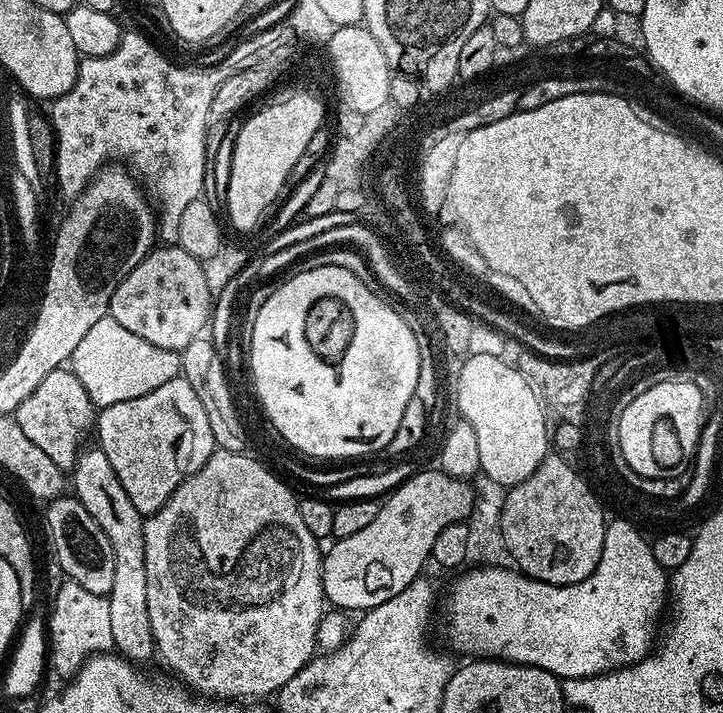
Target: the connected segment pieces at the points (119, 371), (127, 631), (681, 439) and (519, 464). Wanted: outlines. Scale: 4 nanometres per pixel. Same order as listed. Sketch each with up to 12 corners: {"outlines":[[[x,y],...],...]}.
{"outlines":[[[109,315],[70,367],[97,409],[181,375],[180,353]],[[85,447],[70,488],[114,546],[115,651],[156,652],[146,610],[145,517],[110,458]],[[690,381],[652,386],[618,423],[639,476],[689,471],[706,421]],[[494,354],[454,377],[480,472],[504,490],[549,455],[535,388]]]}

